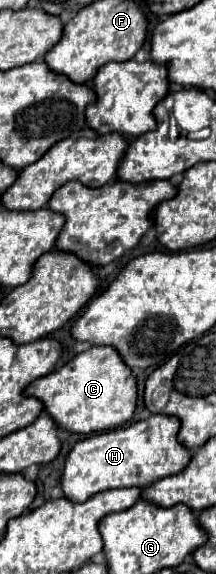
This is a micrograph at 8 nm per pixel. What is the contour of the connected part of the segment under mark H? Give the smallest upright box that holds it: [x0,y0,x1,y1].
[60,415,192,503]

